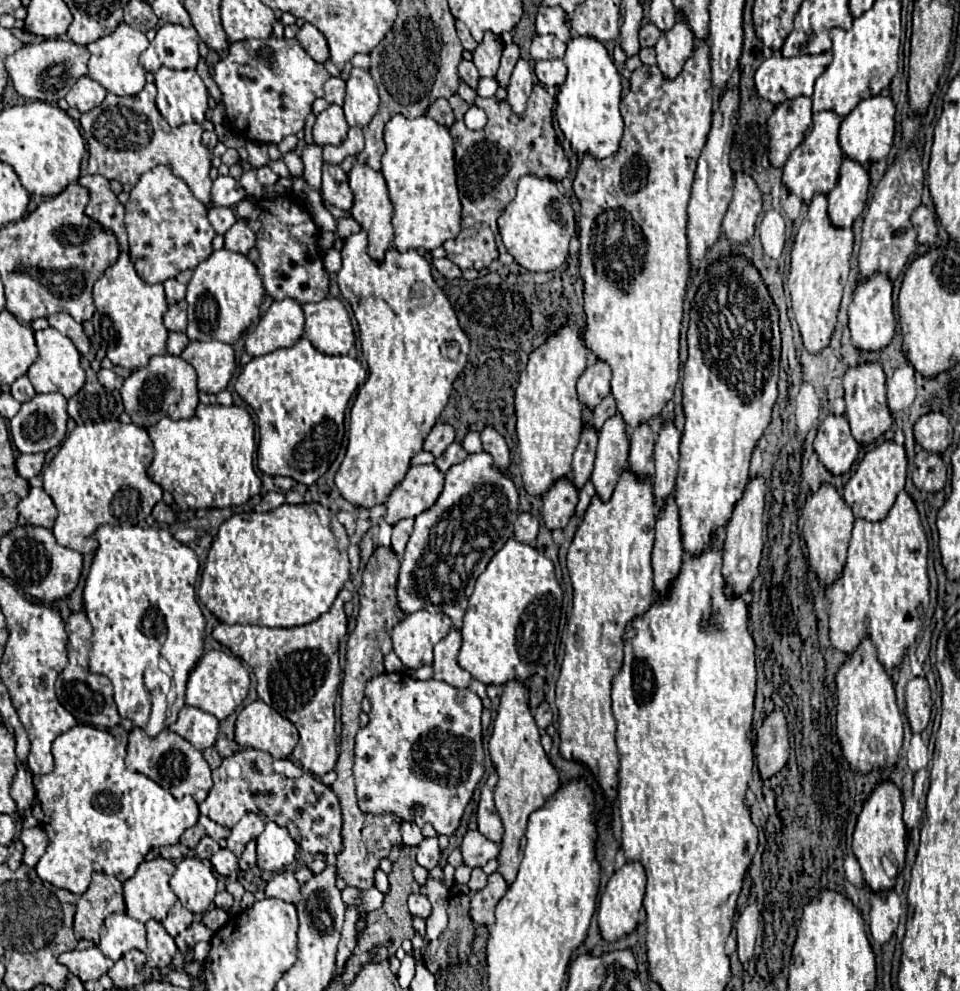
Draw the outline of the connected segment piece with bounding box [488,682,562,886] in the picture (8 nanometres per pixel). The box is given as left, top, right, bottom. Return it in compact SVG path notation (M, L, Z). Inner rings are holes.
M510 682L510 686L504 686L504 694L500 700L498 716L494 720L492 738L488 742L490 758L494 762L494 768L498 772L498 784L494 790L494 802L498 816L504 824L504 838L500 842L500 854L498 854L498 872L510 886L516 878L520 860L522 860L522 848L526 842L526 824L532 812L546 806L546 802L560 790L560 776L556 768L550 764L542 744L538 726L528 710L528 690L522 686L522 682Z

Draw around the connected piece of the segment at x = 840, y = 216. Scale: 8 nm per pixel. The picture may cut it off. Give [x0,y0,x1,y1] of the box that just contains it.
[828,156,868,226]

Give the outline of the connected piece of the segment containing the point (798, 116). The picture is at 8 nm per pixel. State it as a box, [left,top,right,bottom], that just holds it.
[768,96,812,168]

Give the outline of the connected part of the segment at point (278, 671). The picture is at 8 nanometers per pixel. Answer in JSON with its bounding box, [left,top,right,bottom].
[212,588,352,776]

